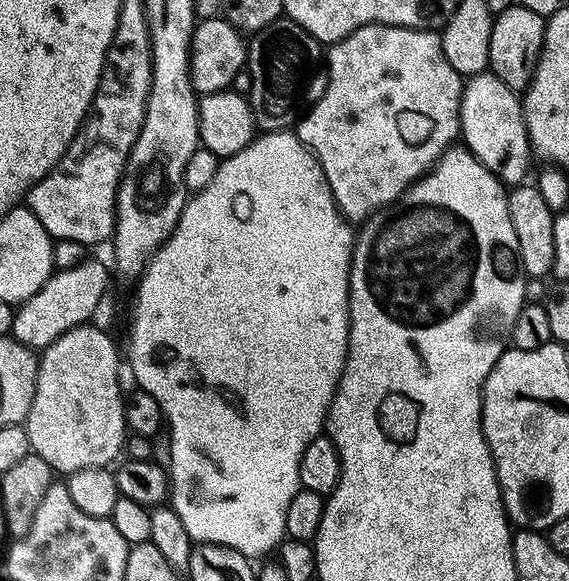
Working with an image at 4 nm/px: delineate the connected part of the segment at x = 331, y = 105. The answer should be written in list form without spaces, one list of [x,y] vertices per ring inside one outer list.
[[[366,25],[335,42],[325,53],[327,86],[319,102],[297,121],[299,140],[319,158],[335,206],[351,223],[362,223],[386,205],[394,206],[439,156],[456,144],[464,78],[445,59],[443,39],[430,29]]]

